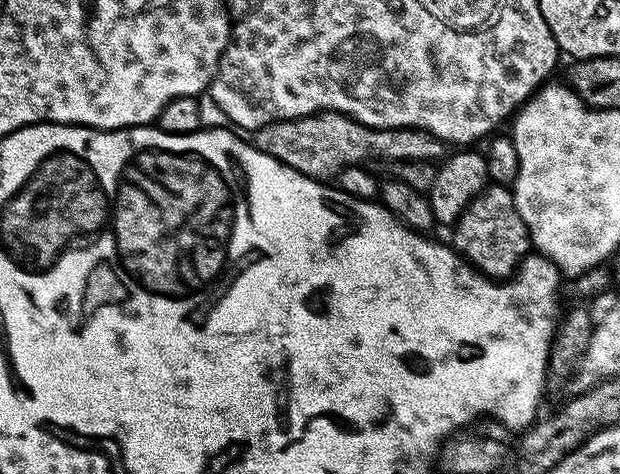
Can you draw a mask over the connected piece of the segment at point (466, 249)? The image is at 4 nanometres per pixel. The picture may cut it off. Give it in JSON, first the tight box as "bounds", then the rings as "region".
{"bounds":[451,184,530,279],"region":[[[488,184],[469,203],[466,211],[462,211],[451,233],[452,248],[485,277],[507,279],[513,276],[520,262],[530,253],[528,228],[526,223],[522,223],[522,215],[518,215],[518,207],[514,207],[511,188],[506,185]]]}

